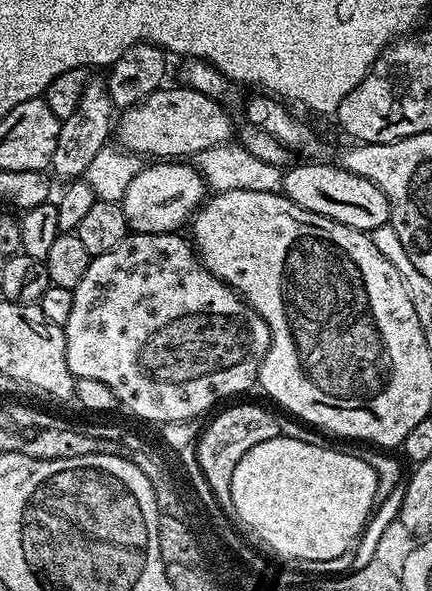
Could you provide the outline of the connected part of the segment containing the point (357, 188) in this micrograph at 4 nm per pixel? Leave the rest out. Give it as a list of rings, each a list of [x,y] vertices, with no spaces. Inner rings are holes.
[[[342,164],[335,165],[295,165],[282,174],[283,196],[302,209],[313,211],[322,217],[333,219],[345,227],[370,231],[388,224],[391,220],[389,203],[385,191],[369,179],[350,173]]]

